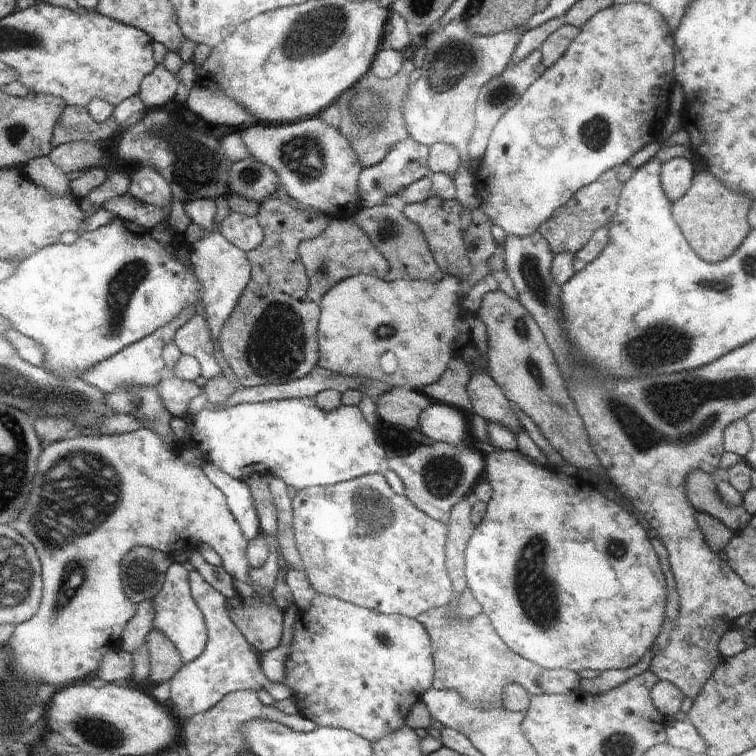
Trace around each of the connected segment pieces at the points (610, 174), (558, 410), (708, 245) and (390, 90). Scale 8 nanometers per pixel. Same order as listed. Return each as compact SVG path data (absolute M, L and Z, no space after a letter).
M616 169L606 170L598 180L577 190L566 204L556 209L546 222L540 224L537 231L546 239L553 260L550 268L552 282L556 286L566 284L574 276L574 255L584 248L594 232L609 224L617 208L623 183L616 177Z
M504 291L498 292L487 292L484 294L481 300L481 307L477 312L477 317L482 320L482 324L486 326L486 342L488 343L488 372L490 378L500 387L502 390L502 394L506 396L506 398L516 407L518 407L538 428L540 428L541 433L546 437L546 440L550 442L550 444L562 455L562 458L567 462L567 465L574 466L574 468L579 468L579 470L590 470L590 472L598 472L598 474L602 474L605 476L605 479L611 484L610 480L606 478L604 467L601 465L598 456L594 454L592 447L590 446L588 434L584 428L584 423L582 422L582 418L580 414L578 414L578 410L574 404L574 401L568 396L568 390L566 390L566 384L564 384L564 380L562 380L562 376L560 376L560 372L558 370L558 366L556 364L555 356L550 350L550 346L548 346L548 342L546 342L546 338L540 330L538 323L532 318L532 315L524 308L523 304L519 300L515 300L514 298L510 298L510 296L506 295Z
M702 167L701 169L702 172L694 175L688 192L672 204L672 216L692 250L702 260L717 263L732 256L751 231L748 222L751 200L748 196L730 192L730 189L718 182L710 172Z
M404 59L402 68L389 79L378 78L368 71L356 84L341 93L337 98L338 104L332 103L318 113L322 122L339 129L347 137L363 168L380 164L394 144L411 138L406 130L402 104L406 100L406 88L411 82L414 66L413 60Z

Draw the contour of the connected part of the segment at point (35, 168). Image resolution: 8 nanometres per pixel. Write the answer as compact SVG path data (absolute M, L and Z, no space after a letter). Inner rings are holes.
M48 156L29 160L20 170L38 186L46 188L54 196L66 196L71 194L69 188L70 178L58 166L52 164Z

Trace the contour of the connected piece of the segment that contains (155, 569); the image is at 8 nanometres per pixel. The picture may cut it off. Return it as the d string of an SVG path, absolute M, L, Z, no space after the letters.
M133 548L120 562L124 594L130 602L151 600L165 581L165 574L174 558L152 548Z

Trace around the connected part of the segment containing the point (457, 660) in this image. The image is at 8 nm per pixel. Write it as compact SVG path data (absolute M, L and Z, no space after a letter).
M441 608L423 612L415 618L427 629L431 642L434 664L432 688L456 691L472 708L485 710L504 707L502 690L506 684L519 684L528 694L536 696L579 690L578 673L564 669L546 670L512 652L484 612L470 620L464 617L456 626L452 626L455 621L448 621L444 616L448 616L448 613Z

